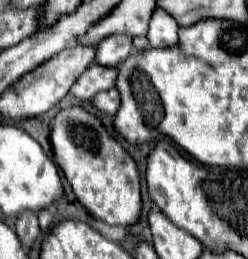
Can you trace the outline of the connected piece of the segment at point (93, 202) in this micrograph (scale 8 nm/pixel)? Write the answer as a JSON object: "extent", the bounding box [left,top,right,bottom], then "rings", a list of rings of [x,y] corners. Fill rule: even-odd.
{"extent":[51,106,141,226],"rings":[[[81,106],[61,110],[51,122],[51,146],[55,164],[63,170],[81,206],[107,224],[129,226],[141,212],[141,184],[137,164],[131,154],[117,142],[103,122]]]}

